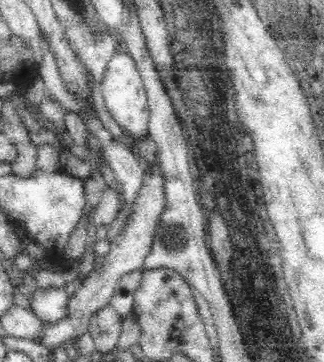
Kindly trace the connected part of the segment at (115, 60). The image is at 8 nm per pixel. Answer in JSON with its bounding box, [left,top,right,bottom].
[97,51,149,142]

